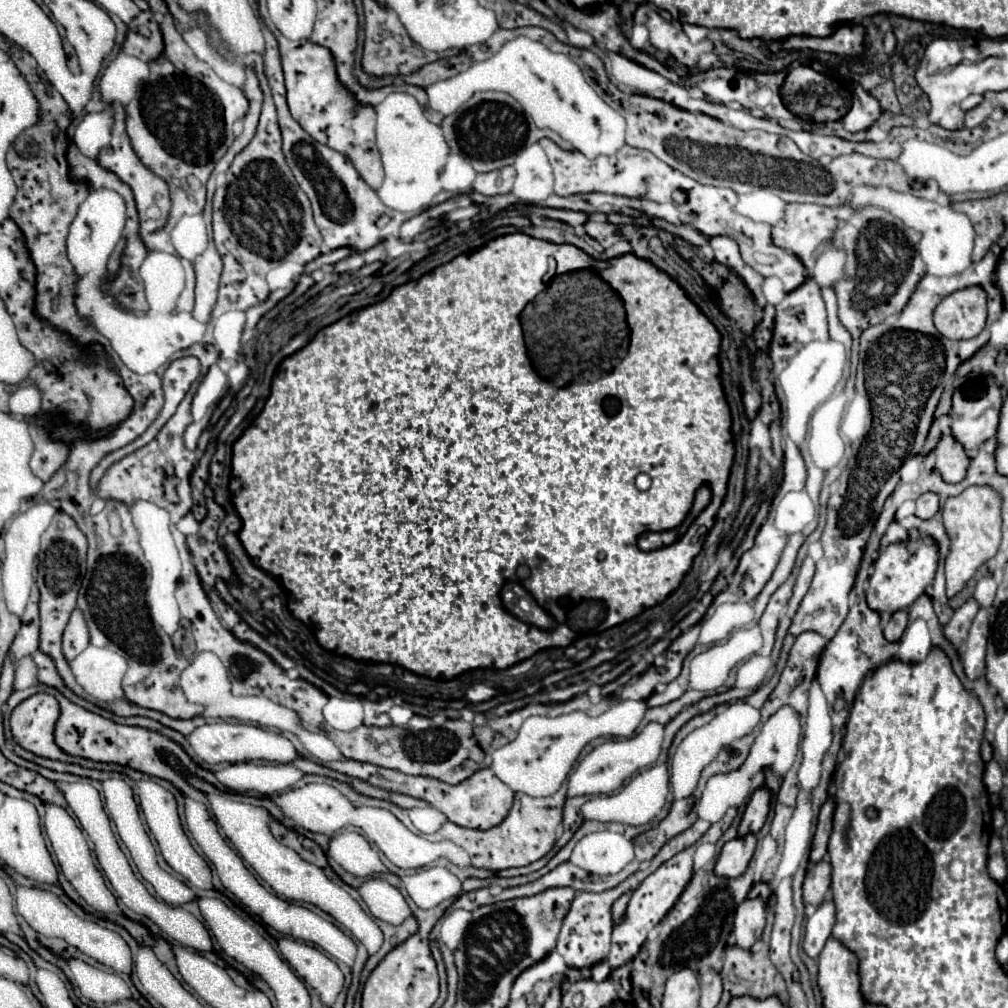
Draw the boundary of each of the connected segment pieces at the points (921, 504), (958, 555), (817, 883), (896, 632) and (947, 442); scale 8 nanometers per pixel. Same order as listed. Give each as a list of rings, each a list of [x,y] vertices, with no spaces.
[[[928,492],[928,494],[922,494],[918,500],[916,500],[916,516],[922,518],[922,520],[928,520],[932,518],[936,512],[938,512],[938,496]]]
[[[970,486],[960,496],[948,498],[942,508],[944,528],[950,538],[950,552],[946,558],[946,590],[948,598],[954,598],[964,584],[976,574],[976,570],[988,562],[1000,546],[1000,494],[988,486]]]
[[[818,862],[810,864],[804,880],[804,904],[820,906],[826,900],[828,888],[830,888],[830,864],[828,862]]]
[[[904,610],[886,616],[886,618],[882,620],[884,638],[888,638],[888,642],[898,642],[900,636],[904,634],[904,628],[906,628],[906,626],[908,626],[908,614],[906,614]]]
[[[944,436],[938,442],[934,454],[936,454],[934,468],[940,472],[944,482],[956,484],[956,482],[964,480],[968,464],[970,464],[970,458],[966,456],[964,448],[952,436]]]

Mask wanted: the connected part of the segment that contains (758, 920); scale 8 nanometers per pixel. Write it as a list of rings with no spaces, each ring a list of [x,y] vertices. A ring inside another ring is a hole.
[[[760,898],[746,900],[738,906],[738,918],[734,918],[734,940],[736,946],[750,950],[760,938],[766,922],[766,904]]]

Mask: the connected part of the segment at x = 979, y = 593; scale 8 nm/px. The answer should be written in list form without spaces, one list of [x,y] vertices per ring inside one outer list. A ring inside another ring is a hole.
[[[986,574],[982,580],[978,580],[976,584],[976,592],[974,592],[974,600],[982,606],[982,608],[990,608],[996,596],[996,582],[992,578],[992,574]]]

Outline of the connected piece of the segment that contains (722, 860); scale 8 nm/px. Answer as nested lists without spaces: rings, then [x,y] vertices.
[[[754,834],[726,842],[714,866],[714,874],[720,878],[738,878],[748,868],[754,848],[756,848]]]

